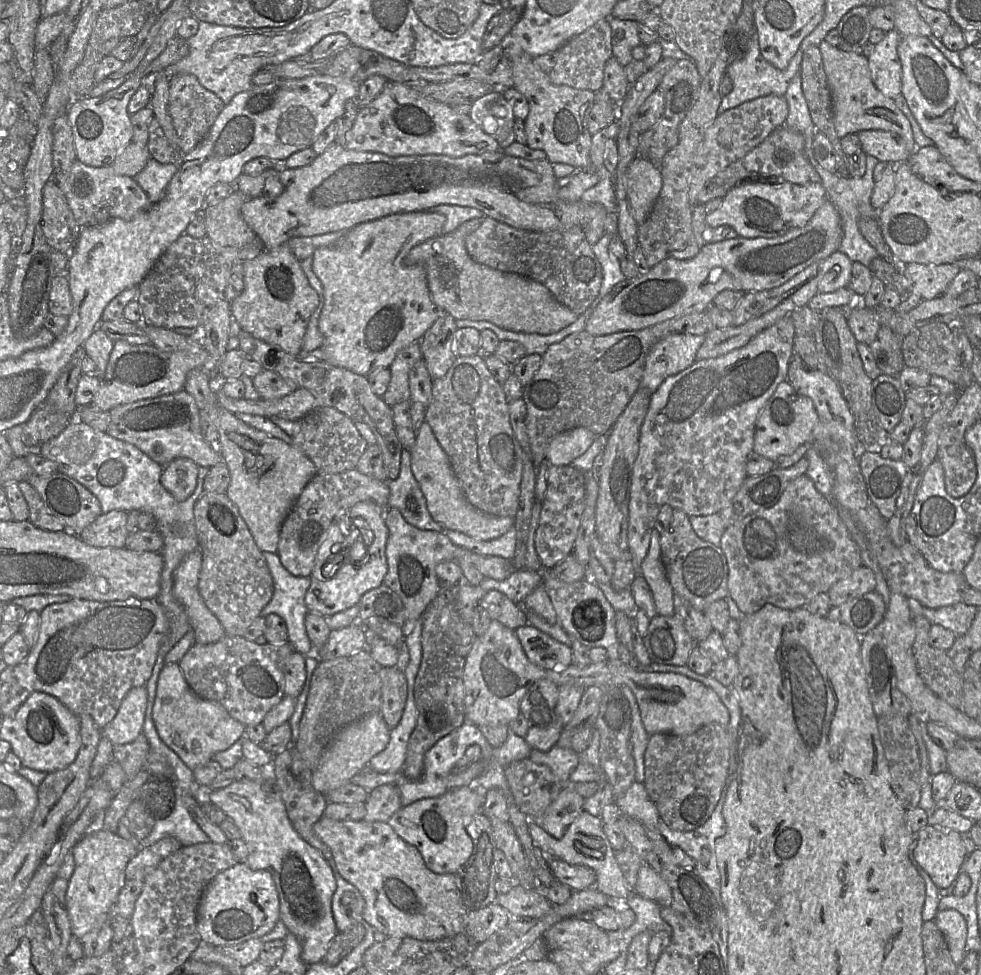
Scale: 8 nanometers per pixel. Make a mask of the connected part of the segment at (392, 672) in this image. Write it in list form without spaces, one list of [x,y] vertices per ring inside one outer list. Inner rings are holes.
[[[383,667],[382,704],[379,713],[390,729],[395,728],[403,715],[407,700],[407,682],[404,673],[397,667]]]

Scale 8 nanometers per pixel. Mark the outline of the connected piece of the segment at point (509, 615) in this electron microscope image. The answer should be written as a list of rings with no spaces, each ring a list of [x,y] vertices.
[[[497,590],[487,592],[479,605],[491,620],[497,620],[511,630],[527,625],[526,611]]]

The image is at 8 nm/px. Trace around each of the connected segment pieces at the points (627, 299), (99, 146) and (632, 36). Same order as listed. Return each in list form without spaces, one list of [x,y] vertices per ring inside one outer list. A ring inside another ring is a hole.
[[[827,199],[806,225],[789,230],[781,236],[775,238],[743,238],[738,236],[716,243],[707,243],[691,259],[667,258],[651,267],[646,274],[619,282],[595,306],[586,321],[584,330],[594,336],[641,330],[675,317],[705,312],[712,306],[714,298],[724,290],[745,293],[769,291],[781,286],[812,263],[827,259],[838,251],[841,239],[840,215],[832,202]]]
[[[187,5],[169,15],[159,28],[140,65],[118,88],[102,96],[84,97],[78,101],[72,101],[67,117],[72,128],[77,160],[91,167],[112,166],[120,152],[132,142],[133,126],[130,119],[131,115],[128,112],[129,102],[143,84],[152,88],[159,73],[147,75],[148,67],[166,49],[169,42],[177,36],[179,25],[189,16],[191,14]]]
[[[612,16],[608,18],[608,22],[611,27],[613,56],[619,64],[624,67],[633,60],[631,55],[632,49],[642,44],[638,35],[638,22],[633,20],[621,20]],[[620,29],[625,33],[623,39],[618,39],[616,37]]]

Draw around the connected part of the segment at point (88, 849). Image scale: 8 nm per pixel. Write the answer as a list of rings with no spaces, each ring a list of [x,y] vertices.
[[[106,829],[88,831],[72,848],[75,869],[68,883],[66,907],[74,937],[80,940],[85,934],[99,928],[110,919],[124,884],[127,863],[138,850],[130,841]]]

